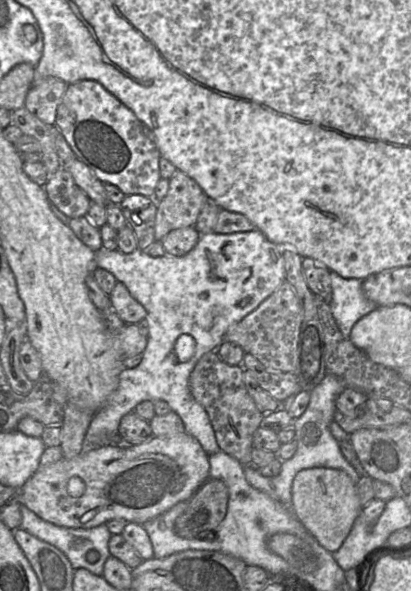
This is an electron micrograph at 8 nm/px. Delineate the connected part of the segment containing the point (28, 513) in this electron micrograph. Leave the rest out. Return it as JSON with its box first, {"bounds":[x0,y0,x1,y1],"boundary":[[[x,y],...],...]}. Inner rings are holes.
{"bounds":[20,503,112,575],"boundary":[[[22,503],[21,514],[22,522],[20,528],[60,549],[69,559],[74,570],[83,568],[95,575],[103,575],[104,564],[111,556],[109,541],[112,534],[106,524],[89,529],[61,527],[41,519]],[[91,550],[95,550],[99,553],[99,559],[95,563],[88,562],[86,557],[87,553]]]}

